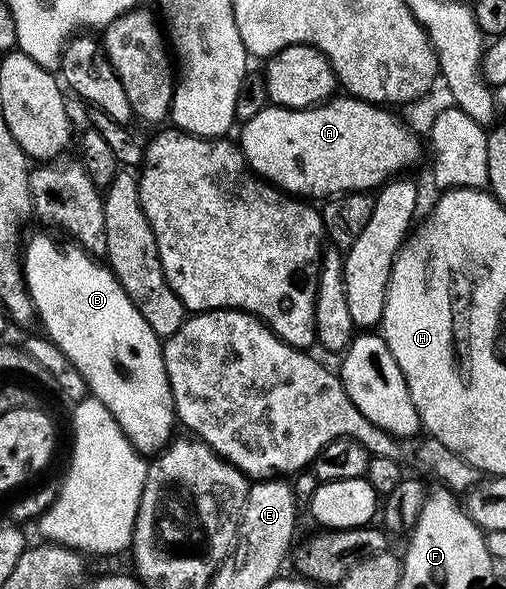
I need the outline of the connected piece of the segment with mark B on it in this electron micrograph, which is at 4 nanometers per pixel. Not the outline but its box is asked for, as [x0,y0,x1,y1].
[22,232,176,454]

